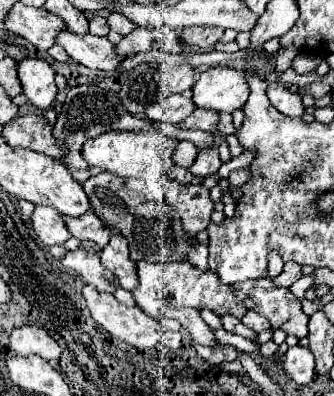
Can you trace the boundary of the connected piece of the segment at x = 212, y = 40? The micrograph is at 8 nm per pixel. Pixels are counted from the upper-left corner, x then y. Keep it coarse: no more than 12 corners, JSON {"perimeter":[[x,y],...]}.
{"perimeter":[[220,27],[182,29],[178,39],[198,49],[214,47],[224,34]]}

